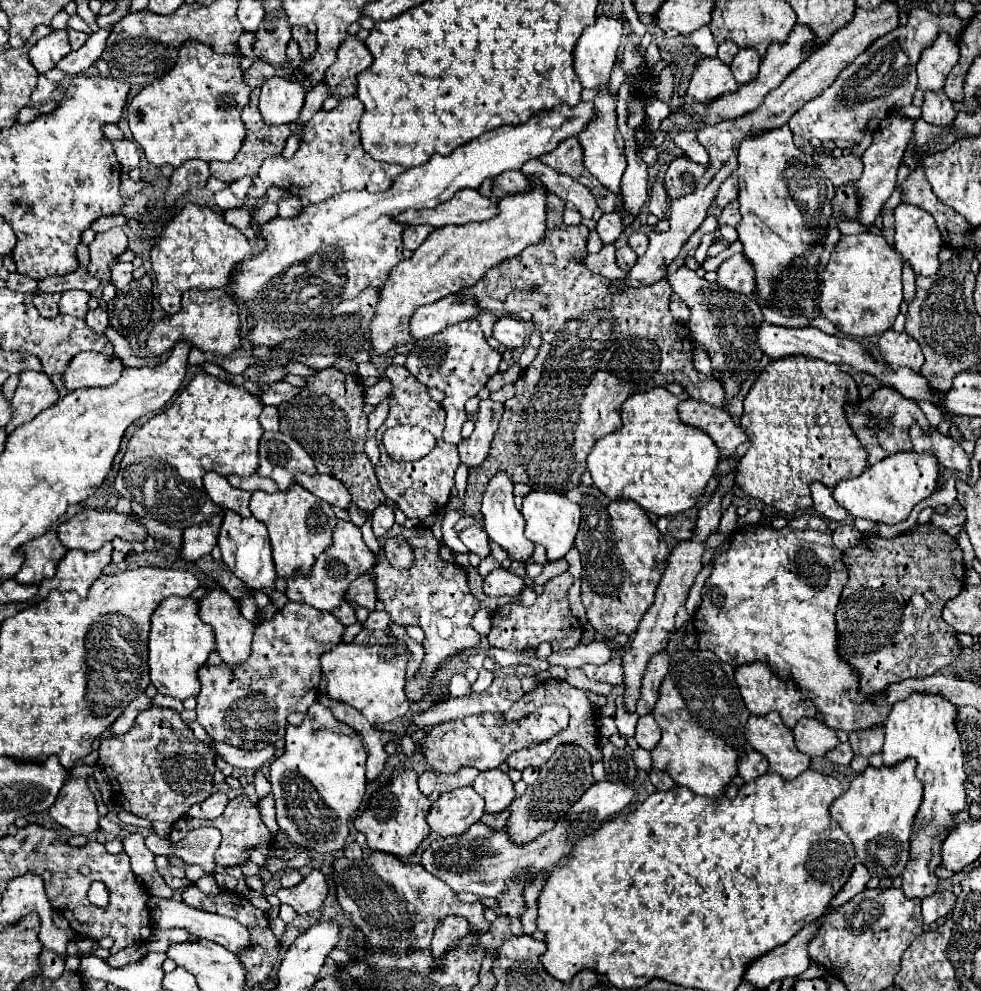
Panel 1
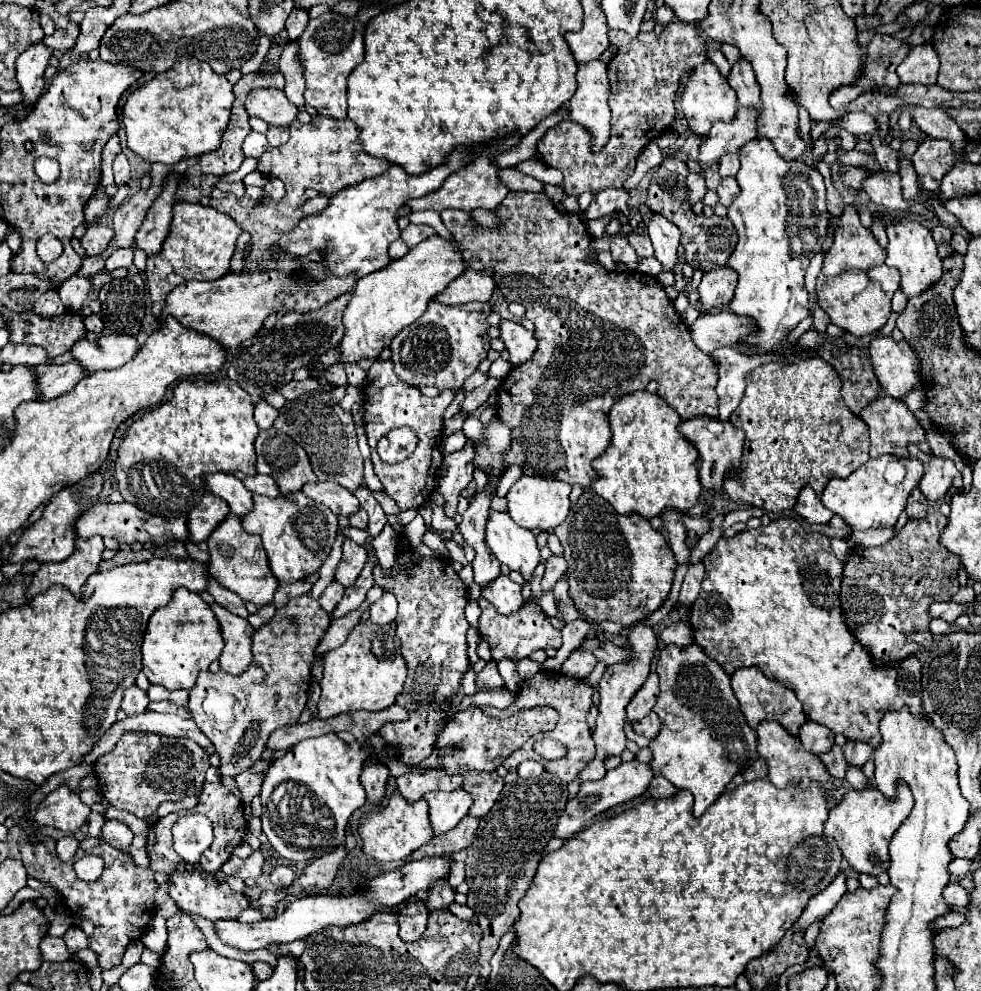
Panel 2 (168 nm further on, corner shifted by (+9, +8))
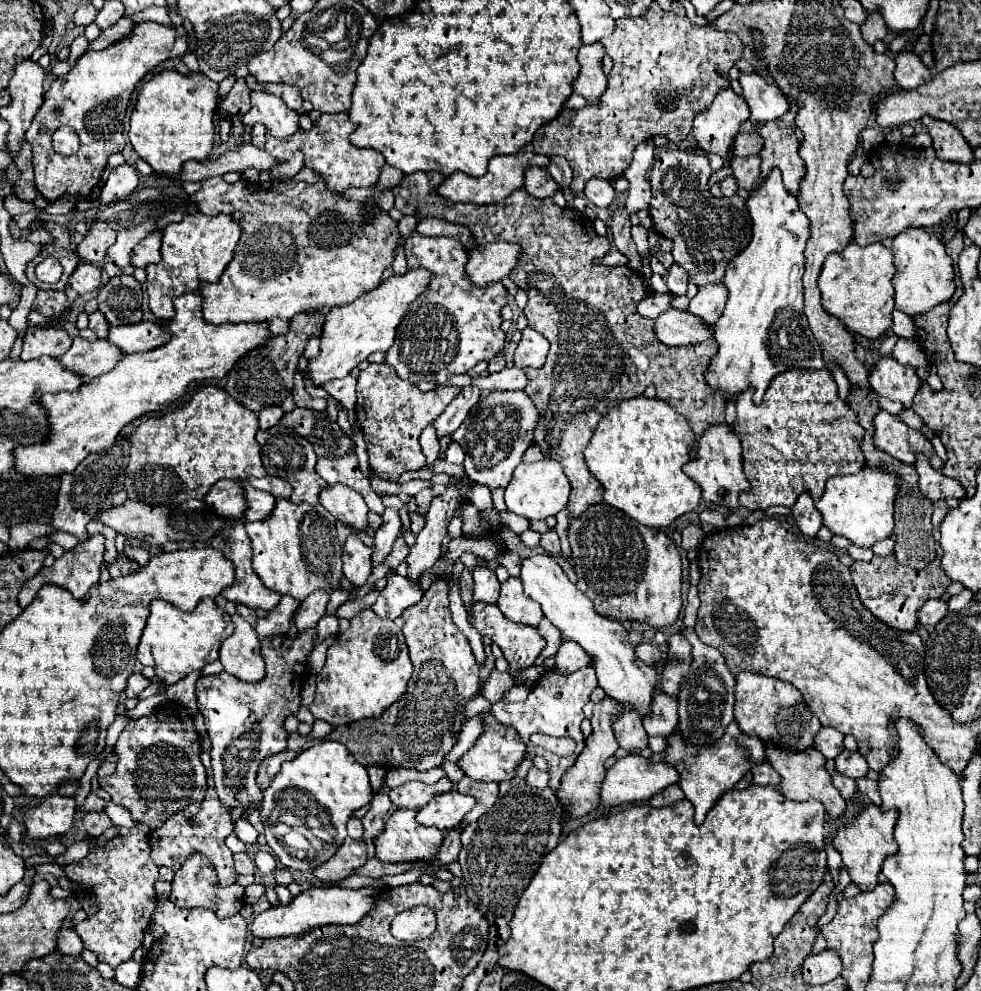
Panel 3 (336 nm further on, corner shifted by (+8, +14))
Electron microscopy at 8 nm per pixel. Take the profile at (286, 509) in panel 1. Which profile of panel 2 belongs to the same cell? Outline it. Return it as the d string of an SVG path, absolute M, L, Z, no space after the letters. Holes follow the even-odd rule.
M301 490L277 498L253 494L253 508L243 518L243 528L261 536L269 566L279 582L297 582L317 572L329 556L339 530L337 516L329 508L323 508L323 504L315 504Z

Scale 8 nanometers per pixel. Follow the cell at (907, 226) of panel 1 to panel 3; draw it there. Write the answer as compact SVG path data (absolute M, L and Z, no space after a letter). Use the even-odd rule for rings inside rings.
M914 228L914 230L902 230L896 238L894 238L894 246L892 246L892 254L894 254L894 266L898 270L896 278L894 278L894 302L896 308L908 316L920 316L926 314L928 310L932 310L934 306L948 302L954 292L956 292L956 284L954 284L954 268L952 268L952 260L946 254L942 242L926 232L924 228Z

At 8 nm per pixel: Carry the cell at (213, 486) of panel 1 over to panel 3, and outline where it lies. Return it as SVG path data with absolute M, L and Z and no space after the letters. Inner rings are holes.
M246 480L242 482L242 486L244 486L244 492L246 492L246 502L248 502L248 510L244 514L246 522L270 518L270 514L274 510L274 504L276 504L276 498L272 494L264 492L264 490L256 490L256 488L248 486Z

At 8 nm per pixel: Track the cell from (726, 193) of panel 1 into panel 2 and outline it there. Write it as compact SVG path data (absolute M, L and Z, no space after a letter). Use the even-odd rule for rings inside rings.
M739 152L725 154L725 156L719 160L719 176L721 176L721 178L735 176L737 170L739 170Z

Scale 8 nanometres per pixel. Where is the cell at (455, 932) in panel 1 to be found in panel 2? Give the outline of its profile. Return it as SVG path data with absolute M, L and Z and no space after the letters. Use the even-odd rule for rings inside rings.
M437 882L433 884L433 888L429 888L429 896L427 896L427 908L433 910L449 910L449 906L455 902L455 890L445 882Z

